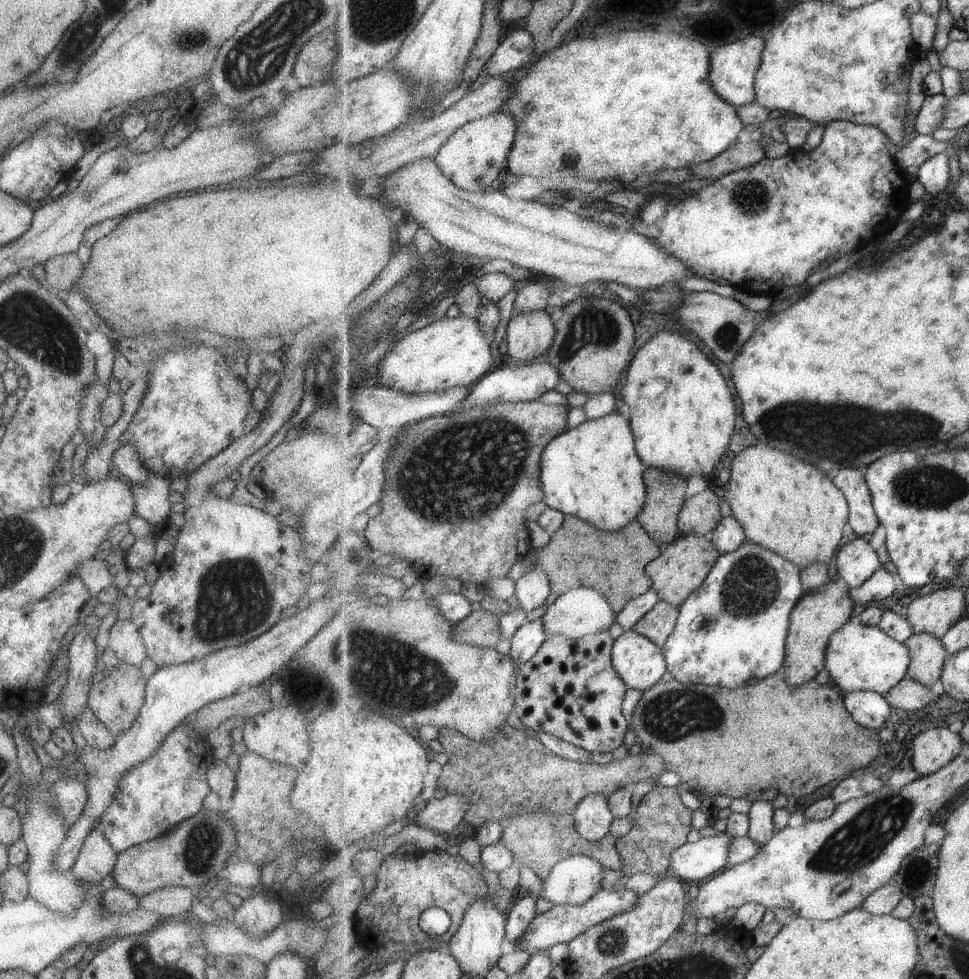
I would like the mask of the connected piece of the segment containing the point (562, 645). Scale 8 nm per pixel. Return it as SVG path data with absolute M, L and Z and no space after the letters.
M607 631L572 639L563 635L549 637L529 662L519 665L516 676L515 713L528 728L550 734L591 752L613 752L624 744L631 724L623 712L627 683L615 668L612 652L616 638Z

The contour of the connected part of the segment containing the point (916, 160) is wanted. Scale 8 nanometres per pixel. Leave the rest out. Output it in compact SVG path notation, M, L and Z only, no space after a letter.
M917 134L901 146L901 150L893 158L901 168L901 172L904 172L906 168L919 168L932 156L945 152L950 152L949 141L941 142L929 135Z

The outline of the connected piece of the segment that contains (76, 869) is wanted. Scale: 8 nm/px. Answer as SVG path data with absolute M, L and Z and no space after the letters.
M96 823L89 834L85 836L79 854L73 862L70 876L75 880L101 884L105 878L110 878L117 853L103 838L103 834Z

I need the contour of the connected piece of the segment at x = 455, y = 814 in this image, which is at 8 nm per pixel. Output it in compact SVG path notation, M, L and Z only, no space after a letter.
M445 795L442 799L431 799L422 811L414 818L415 824L420 827L446 834L455 830L469 810L471 799L466 795Z

